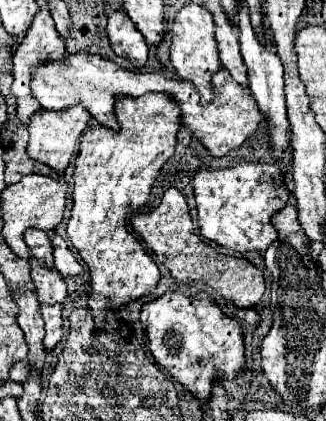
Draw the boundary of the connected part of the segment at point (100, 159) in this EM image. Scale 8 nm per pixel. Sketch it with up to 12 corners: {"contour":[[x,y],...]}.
{"contour":[[118,97],[72,175],[88,309],[148,297],[160,273],[126,223],[174,153],[180,107]]}

